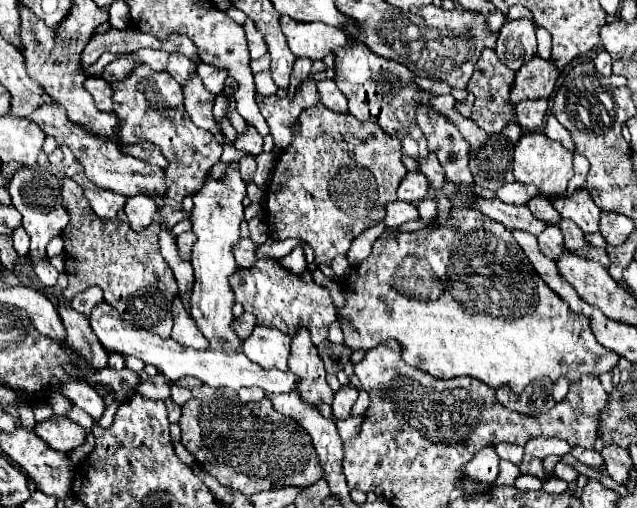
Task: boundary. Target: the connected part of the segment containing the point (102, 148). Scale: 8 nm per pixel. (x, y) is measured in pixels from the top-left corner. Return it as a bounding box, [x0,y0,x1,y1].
[28,101,168,207]

